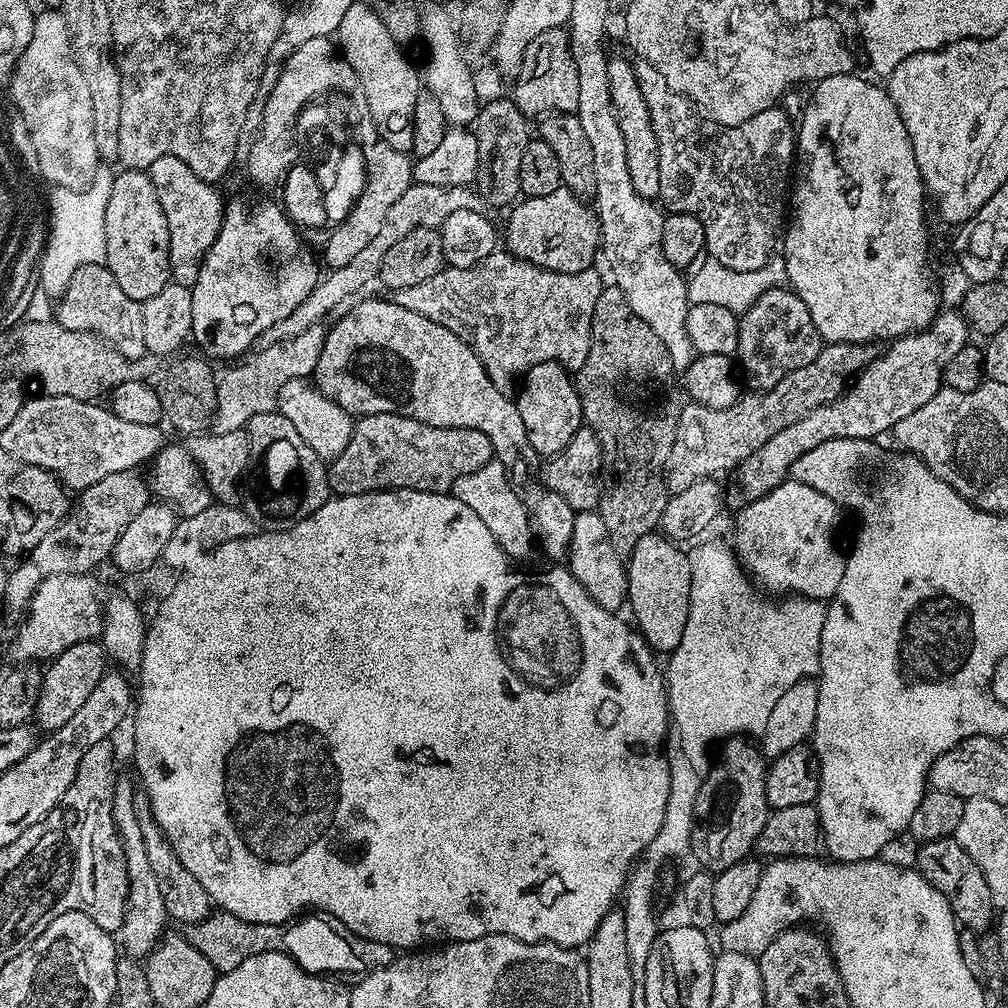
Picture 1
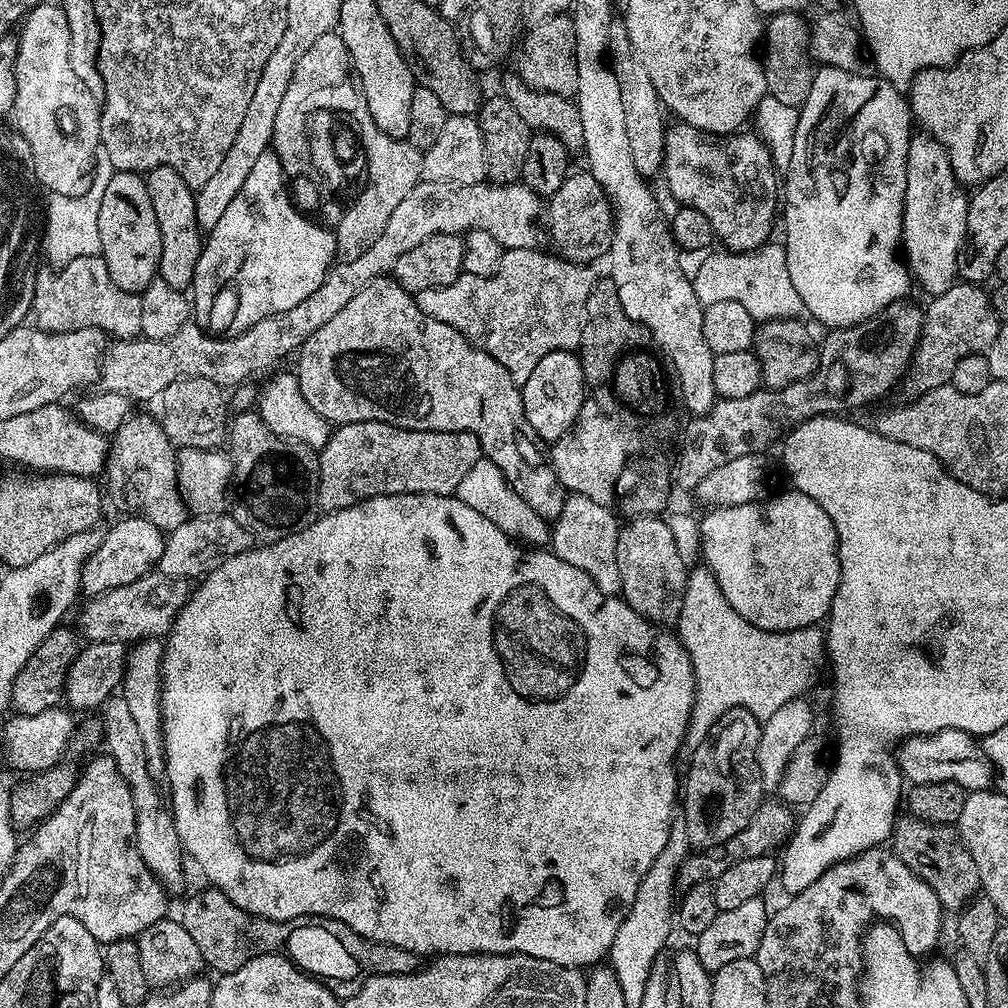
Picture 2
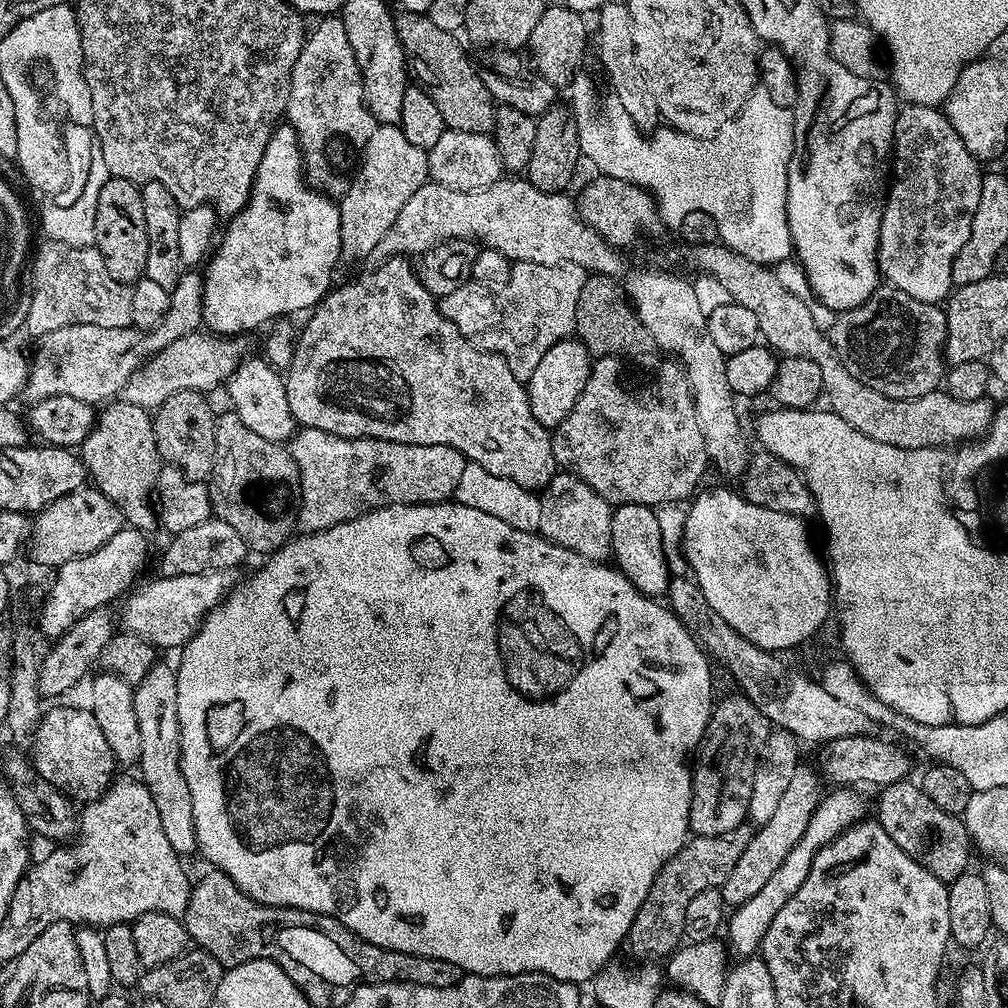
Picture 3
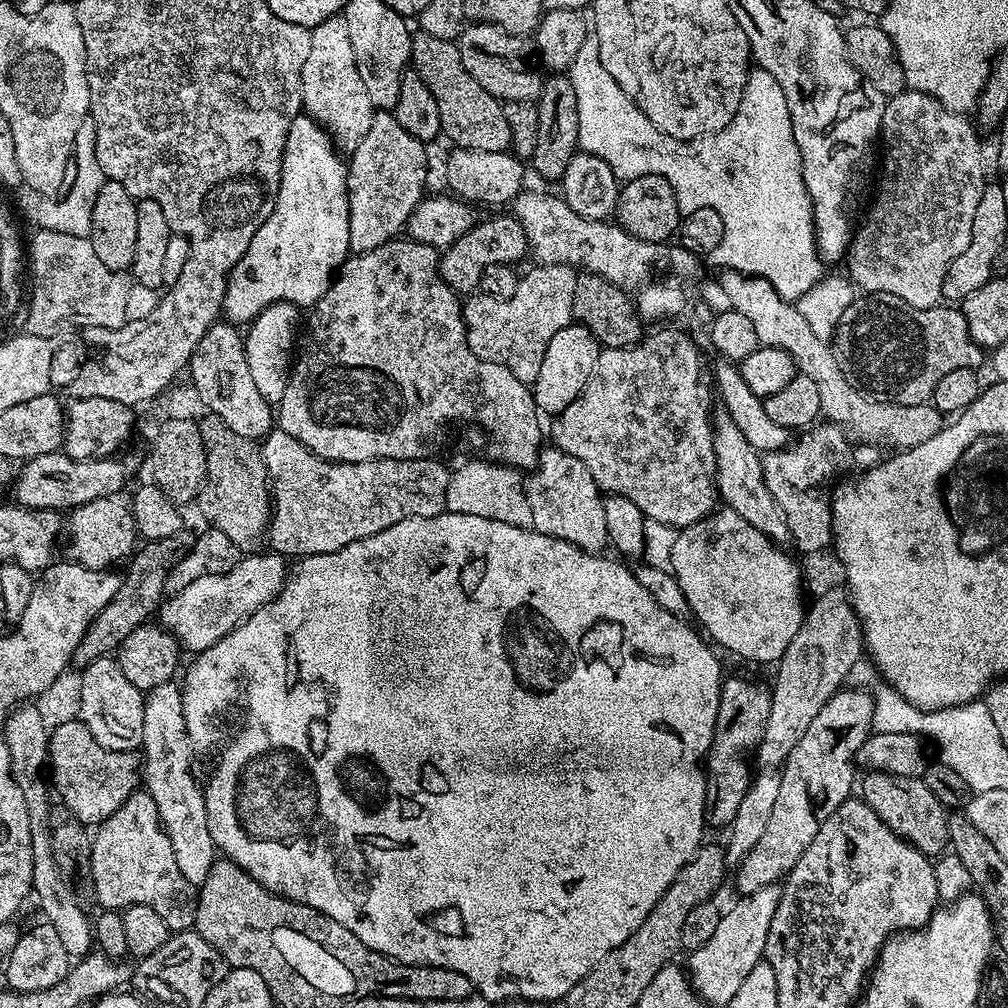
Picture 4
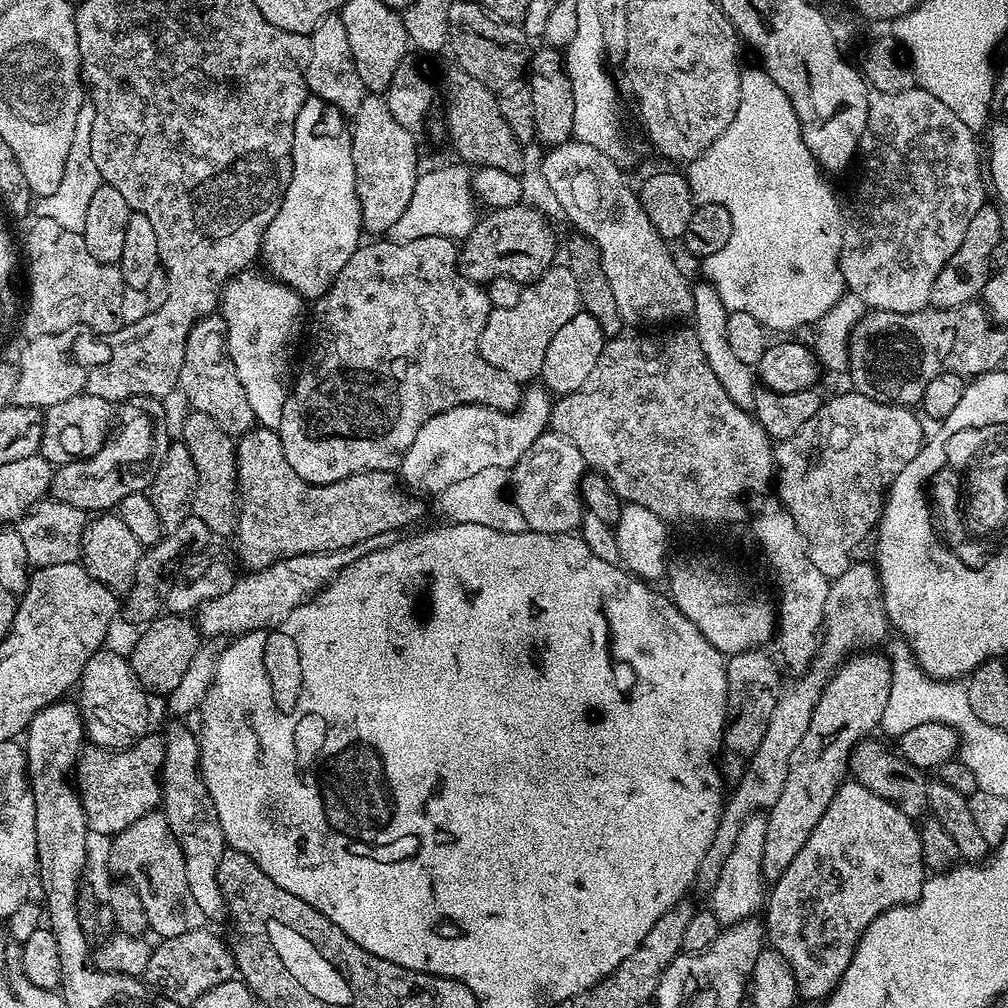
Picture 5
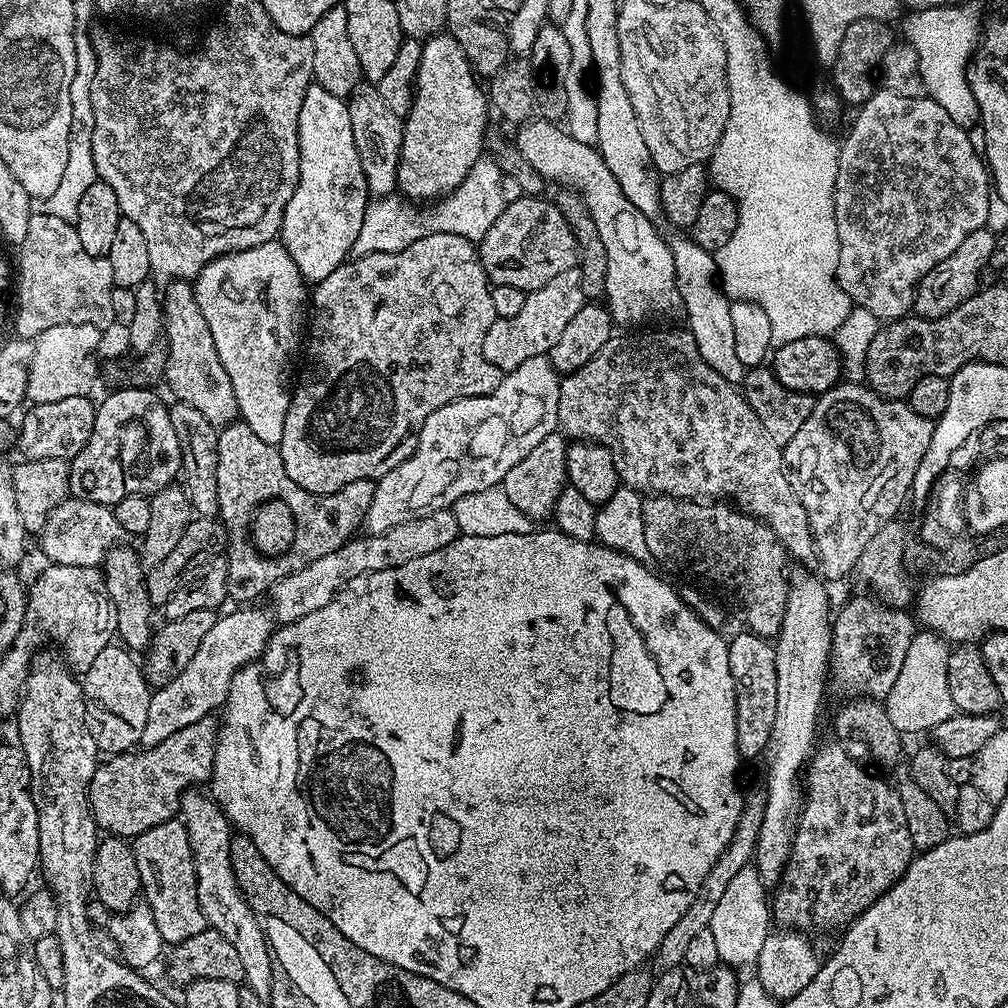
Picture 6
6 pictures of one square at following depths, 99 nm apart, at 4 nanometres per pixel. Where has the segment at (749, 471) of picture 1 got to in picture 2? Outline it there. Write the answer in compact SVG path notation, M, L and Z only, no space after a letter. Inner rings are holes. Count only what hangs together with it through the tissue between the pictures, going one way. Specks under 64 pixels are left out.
M957 282L942 294L931 297L928 308L923 309L924 323L920 325L920 345L912 367L906 377L906 385L912 394L921 396L938 386L949 383L954 366L970 354L987 353L1001 326L992 297L983 292L980 284Z

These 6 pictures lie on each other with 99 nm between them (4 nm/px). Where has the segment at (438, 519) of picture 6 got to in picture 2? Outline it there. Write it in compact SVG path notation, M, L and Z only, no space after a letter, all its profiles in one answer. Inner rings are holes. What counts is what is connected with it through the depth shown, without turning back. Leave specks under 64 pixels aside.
M153 570L138 578L138 582L130 582L130 586L118 586L100 596L85 599L84 609L80 612L79 635L88 642L122 642L126 646L141 640L167 637L189 595L189 581L175 580Z

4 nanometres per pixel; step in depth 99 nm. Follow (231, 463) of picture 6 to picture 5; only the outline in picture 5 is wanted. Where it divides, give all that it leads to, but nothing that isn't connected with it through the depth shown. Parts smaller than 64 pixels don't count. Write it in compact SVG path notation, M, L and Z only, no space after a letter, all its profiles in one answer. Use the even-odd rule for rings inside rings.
M254 426L235 446L238 515L234 541L245 569L265 568L298 554L364 544L383 532L408 528L424 516L423 499L405 491L395 471L359 472L338 482L311 484L298 478L286 462L277 429Z

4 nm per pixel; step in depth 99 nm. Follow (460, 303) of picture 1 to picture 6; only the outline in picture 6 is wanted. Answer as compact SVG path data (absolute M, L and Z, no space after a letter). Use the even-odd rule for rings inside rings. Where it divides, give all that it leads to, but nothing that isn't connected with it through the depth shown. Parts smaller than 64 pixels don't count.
M579 267L567 268L558 278L550 278L546 286L528 293L525 304L514 318L498 318L486 330L486 338L482 342L482 354L486 354L486 362L498 366L501 373L513 372L526 358L534 358L551 353L554 342L562 335L562 330L570 323L570 318L582 310L586 302L582 290L582 278Z

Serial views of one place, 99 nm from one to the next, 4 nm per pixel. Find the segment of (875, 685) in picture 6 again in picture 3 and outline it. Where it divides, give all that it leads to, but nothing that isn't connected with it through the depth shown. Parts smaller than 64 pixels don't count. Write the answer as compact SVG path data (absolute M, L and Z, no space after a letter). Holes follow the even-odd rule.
M806 766L796 767L782 794L782 799L778 802L778 807L774 809L770 822L759 825L753 831L750 846L742 850L738 862L734 862L734 870L730 870L726 882L719 887L725 905L739 906L750 902L750 898L754 898L754 894L758 894L762 886L766 886L766 881L776 873L778 866L782 866L786 854L790 854L790 850L798 846L798 838L806 834L806 826L810 826L810 818L814 818L814 810L822 799L821 777L813 769L812 772Z

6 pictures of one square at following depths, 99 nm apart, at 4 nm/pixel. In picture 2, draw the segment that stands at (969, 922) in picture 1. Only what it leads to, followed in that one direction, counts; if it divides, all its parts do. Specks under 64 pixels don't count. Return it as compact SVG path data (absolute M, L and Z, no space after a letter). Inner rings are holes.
M904 814L897 819L890 844L896 857L906 866L910 866L910 870L914 870L914 874L918 874L918 878L922 878L922 882L926 882L930 890L934 890L934 894L938 894L938 902L945 913L963 912L966 905L975 900L981 891L978 866L974 866L970 850L966 850L960 840L959 831L953 825L931 824L917 816Z

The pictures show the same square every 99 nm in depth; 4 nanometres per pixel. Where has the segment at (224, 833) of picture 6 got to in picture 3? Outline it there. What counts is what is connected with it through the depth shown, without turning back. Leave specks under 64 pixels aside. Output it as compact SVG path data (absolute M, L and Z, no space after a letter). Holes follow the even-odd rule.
M158 662L142 678L142 682L134 685L134 715L138 717L138 734L142 738L142 754L138 761L139 779L144 781L146 790L150 790L150 798L154 798L154 806L158 806L158 818L162 818L162 830L170 846L182 858L188 858L191 852L197 851L196 831L194 830L194 806L190 806L190 786L186 786L186 778L180 769L180 727L178 726L178 678L176 669L170 663Z

